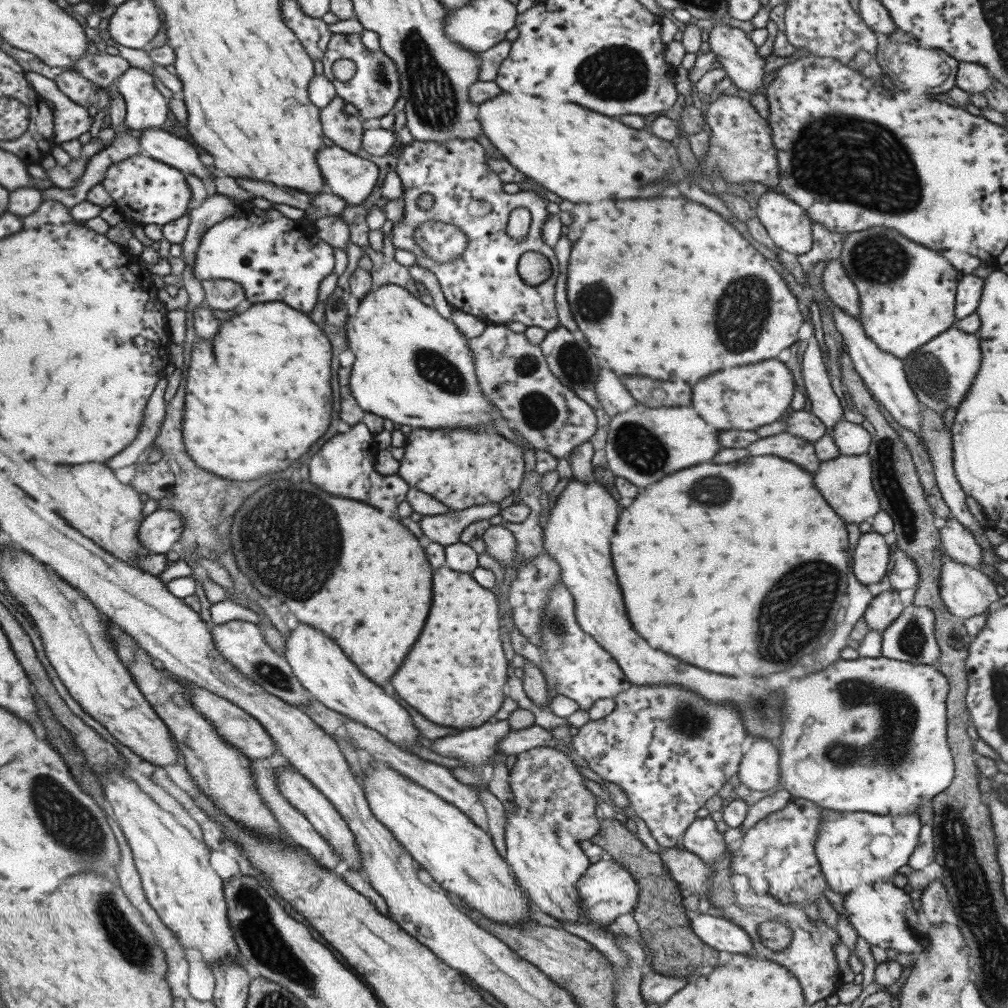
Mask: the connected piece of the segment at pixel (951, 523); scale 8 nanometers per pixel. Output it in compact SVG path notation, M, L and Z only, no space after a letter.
M951 517L946 520L946 525L940 528L940 538L943 554L950 556L954 563L980 570L982 549L966 526Z

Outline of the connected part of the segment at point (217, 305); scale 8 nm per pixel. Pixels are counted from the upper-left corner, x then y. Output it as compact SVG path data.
M204 280L201 281L205 293L205 303L215 311L231 314L245 298L245 292L234 280Z

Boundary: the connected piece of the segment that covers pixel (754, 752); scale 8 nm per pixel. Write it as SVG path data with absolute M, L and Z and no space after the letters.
M754 738L752 745L744 750L742 763L737 775L740 781L751 790L766 792L780 791L781 786L780 755L772 740Z

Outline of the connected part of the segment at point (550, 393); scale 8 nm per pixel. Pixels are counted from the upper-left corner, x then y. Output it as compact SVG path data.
M489 323L480 336L468 339L468 343L486 399L517 434L522 434L524 442L560 459L596 434L595 409L552 374L540 346L531 344L525 333Z

